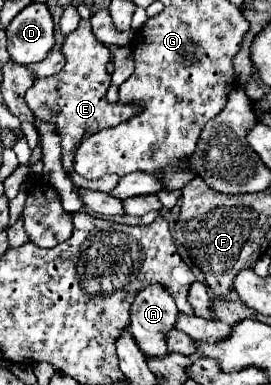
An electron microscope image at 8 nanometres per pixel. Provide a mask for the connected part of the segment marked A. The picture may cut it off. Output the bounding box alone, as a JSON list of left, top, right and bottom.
[128,285,176,357]

